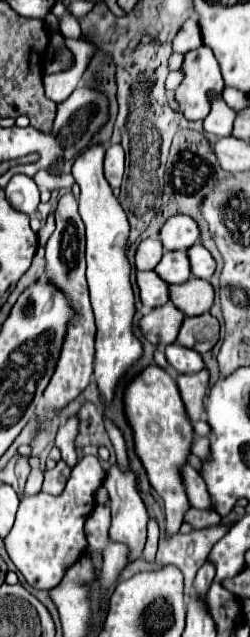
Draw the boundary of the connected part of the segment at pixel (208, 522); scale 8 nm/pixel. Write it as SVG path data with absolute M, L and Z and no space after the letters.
M189 507L185 511L185 517L183 517L183 523L189 523L193 529L211 527L211 525L217 525L219 521L221 521L221 517L215 511L209 511L209 509L193 509L193 507Z

